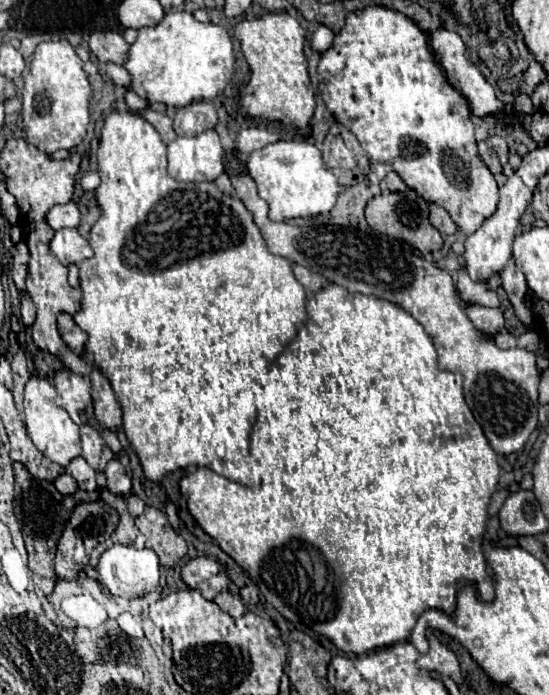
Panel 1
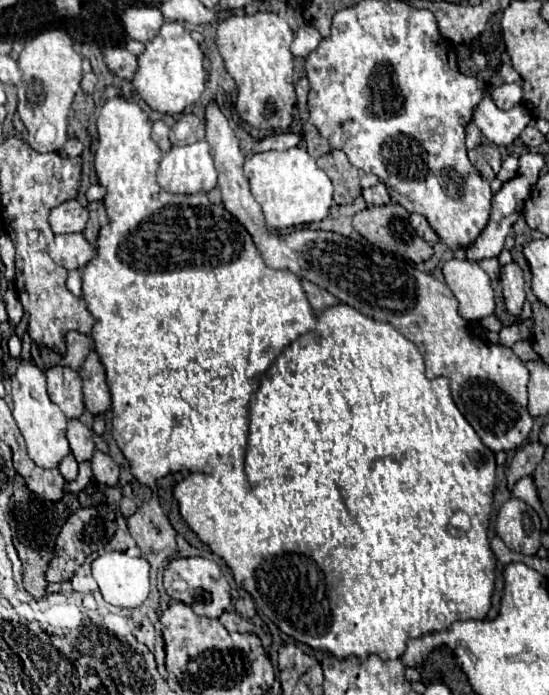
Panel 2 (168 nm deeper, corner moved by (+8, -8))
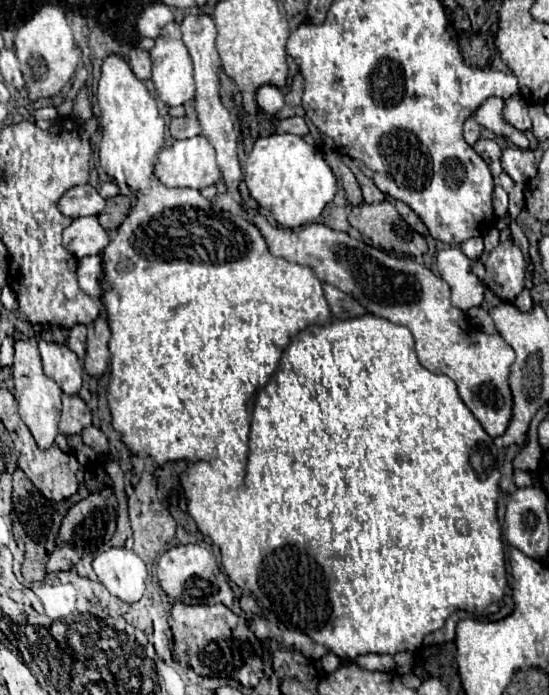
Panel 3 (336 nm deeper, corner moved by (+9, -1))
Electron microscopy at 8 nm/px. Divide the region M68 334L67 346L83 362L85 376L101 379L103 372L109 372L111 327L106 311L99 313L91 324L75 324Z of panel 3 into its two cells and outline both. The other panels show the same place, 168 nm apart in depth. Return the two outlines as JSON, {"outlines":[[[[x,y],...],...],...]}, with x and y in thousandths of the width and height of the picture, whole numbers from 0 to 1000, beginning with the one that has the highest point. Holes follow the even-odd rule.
{"outlines":[[[[193,447],[157,468],[160,473],[157,512],[151,519],[155,541],[169,541],[180,545],[184,538],[199,535],[200,505],[199,491],[202,486],[202,471],[199,469]]],[[[137,466],[137,469],[128,472],[126,483],[122,485],[122,498],[129,505],[137,506],[142,512],[144,519],[153,519],[157,512],[157,496],[158,496],[158,483],[160,473],[157,468]]]]}

